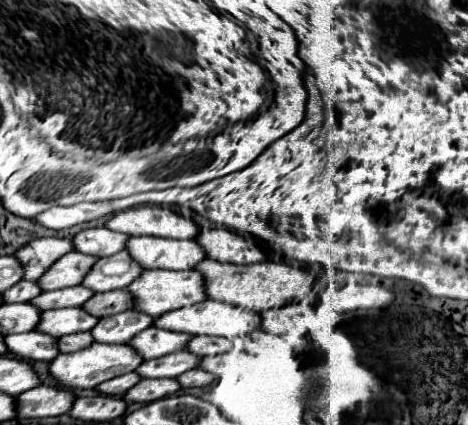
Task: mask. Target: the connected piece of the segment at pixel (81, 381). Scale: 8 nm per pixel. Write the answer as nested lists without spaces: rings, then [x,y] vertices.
[[[93,343],[81,351],[75,353],[61,353],[57,359],[49,361],[49,375],[61,385],[69,389],[91,389],[107,379],[113,379],[117,375],[135,371],[143,359],[127,345],[101,345]]]

